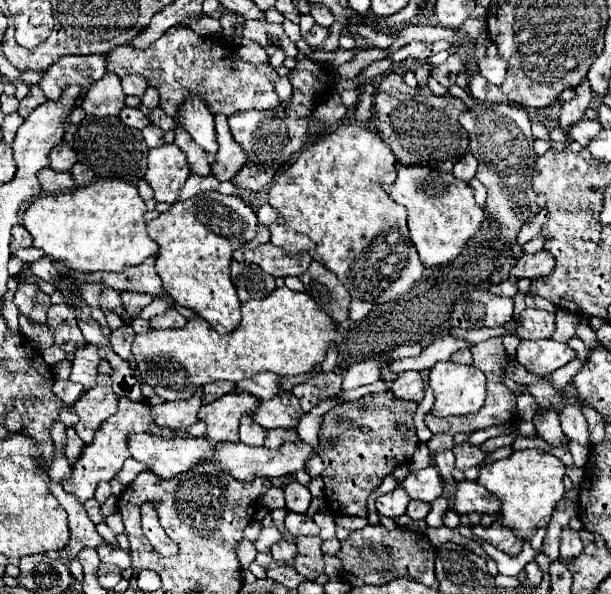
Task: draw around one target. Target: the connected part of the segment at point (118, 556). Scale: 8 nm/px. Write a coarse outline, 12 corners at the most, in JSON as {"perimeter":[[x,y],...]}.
{"perimeter":[[107,541],[97,545],[101,563],[127,569],[127,551]]}

